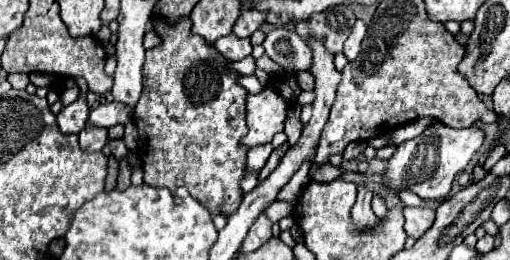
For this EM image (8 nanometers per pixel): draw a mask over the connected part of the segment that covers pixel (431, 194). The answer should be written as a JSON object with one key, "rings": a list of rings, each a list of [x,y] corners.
{"rings":[[[435,120],[427,126],[417,138],[401,142],[395,148],[395,154],[387,160],[387,168],[383,172],[383,188],[391,194],[399,194],[401,190],[409,190],[419,198],[447,198],[451,190],[453,178],[465,170],[471,158],[479,152],[485,142],[485,132],[477,126],[469,128],[449,128],[445,122]]]}

